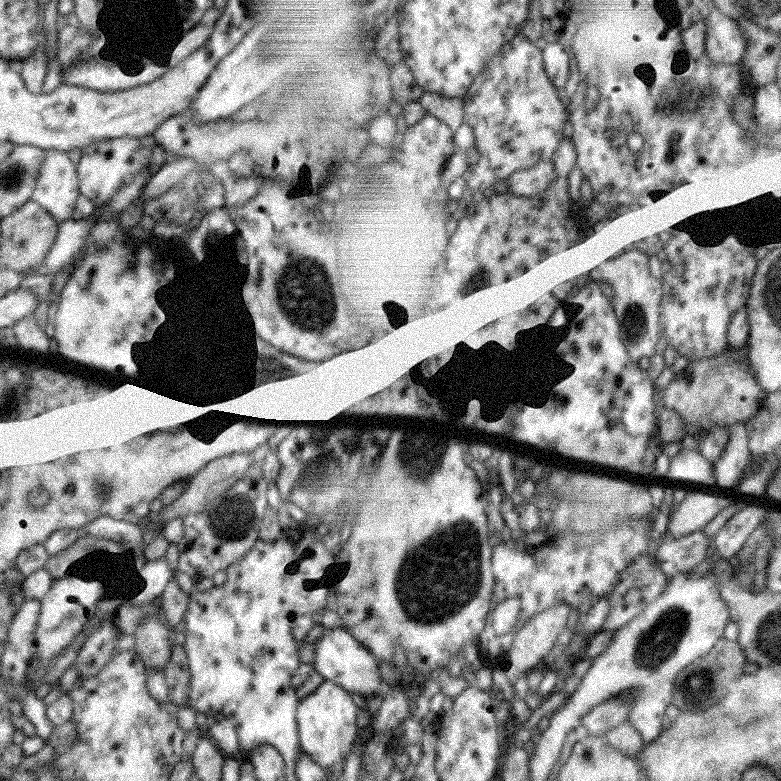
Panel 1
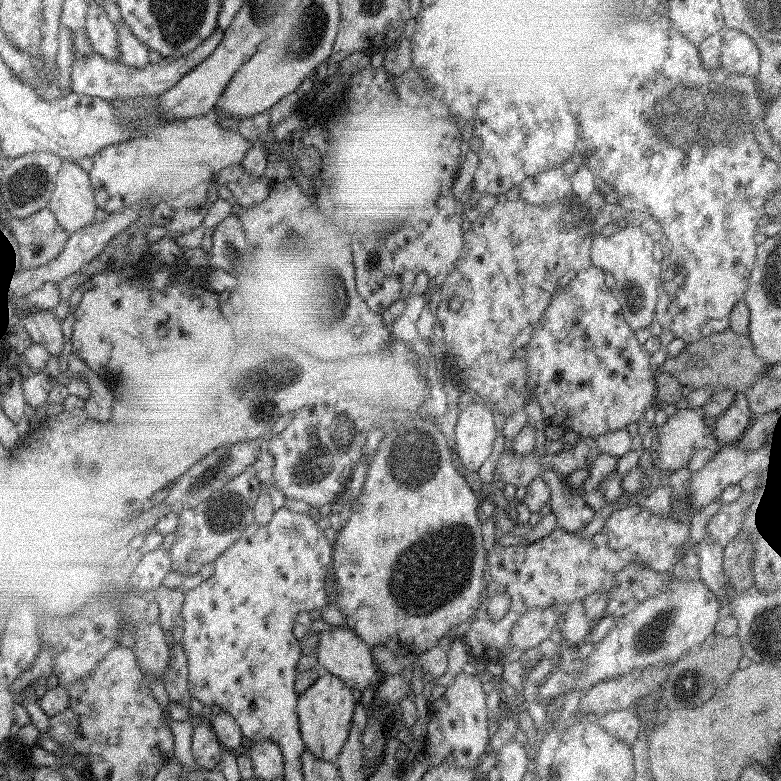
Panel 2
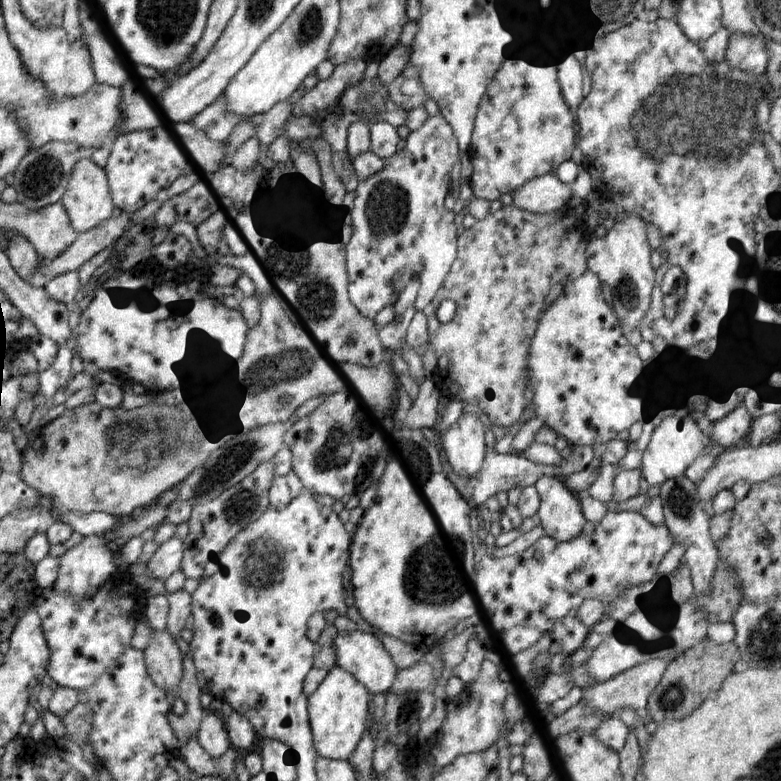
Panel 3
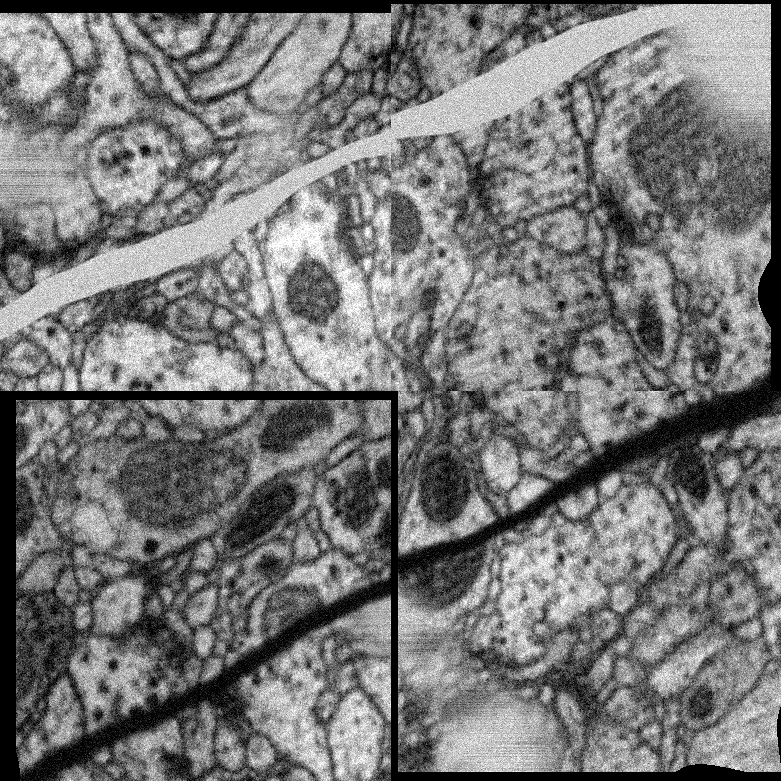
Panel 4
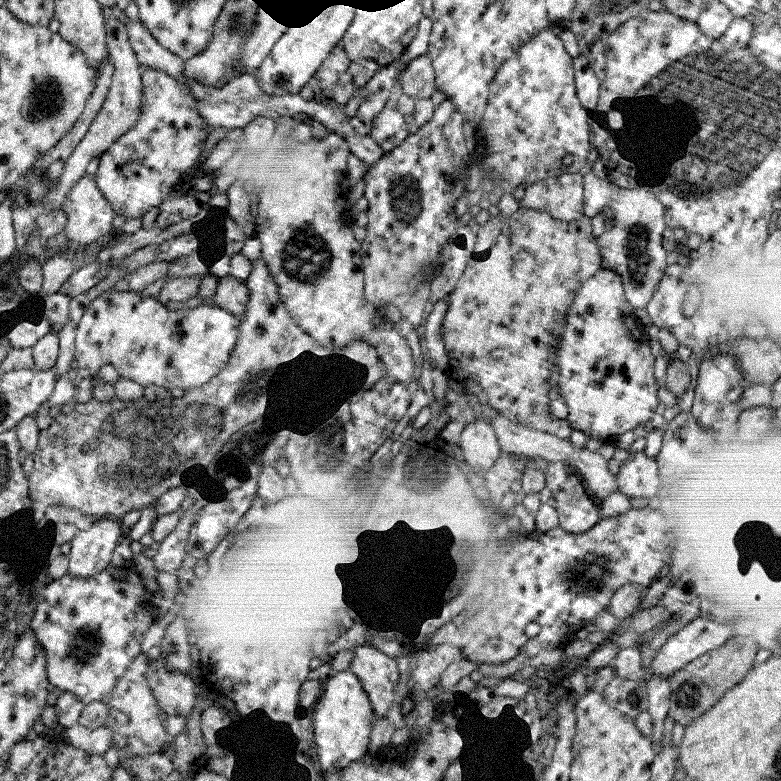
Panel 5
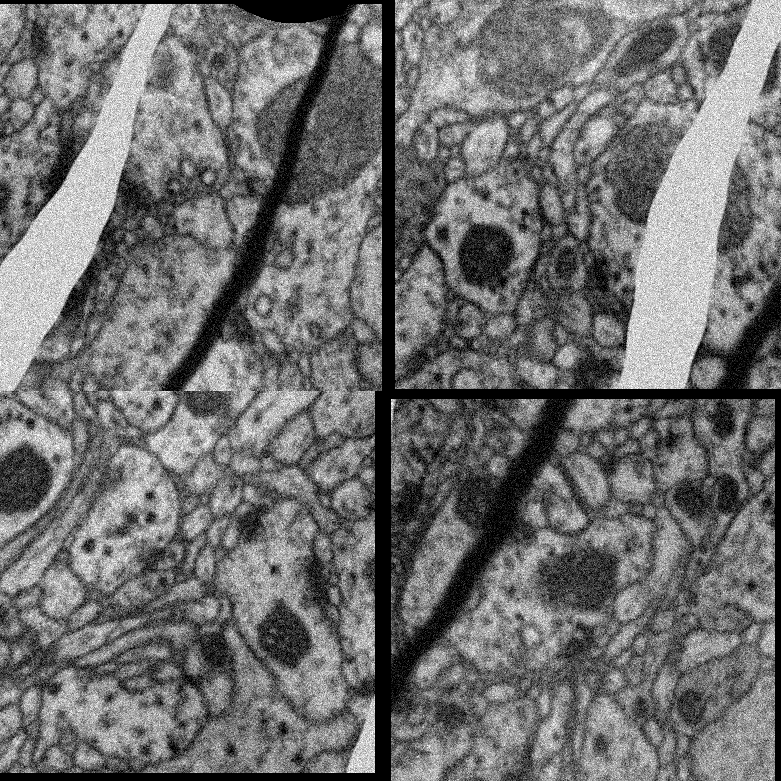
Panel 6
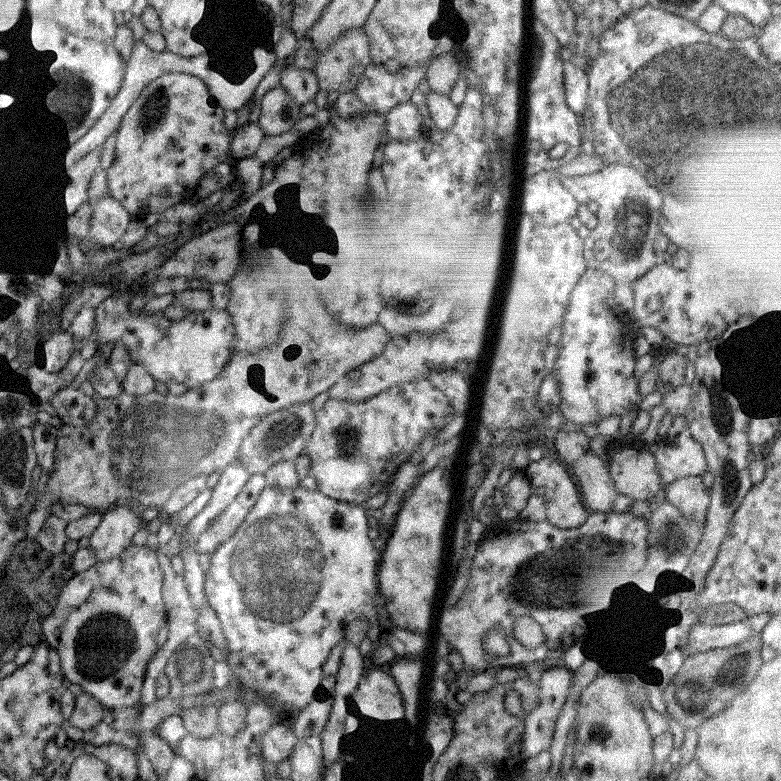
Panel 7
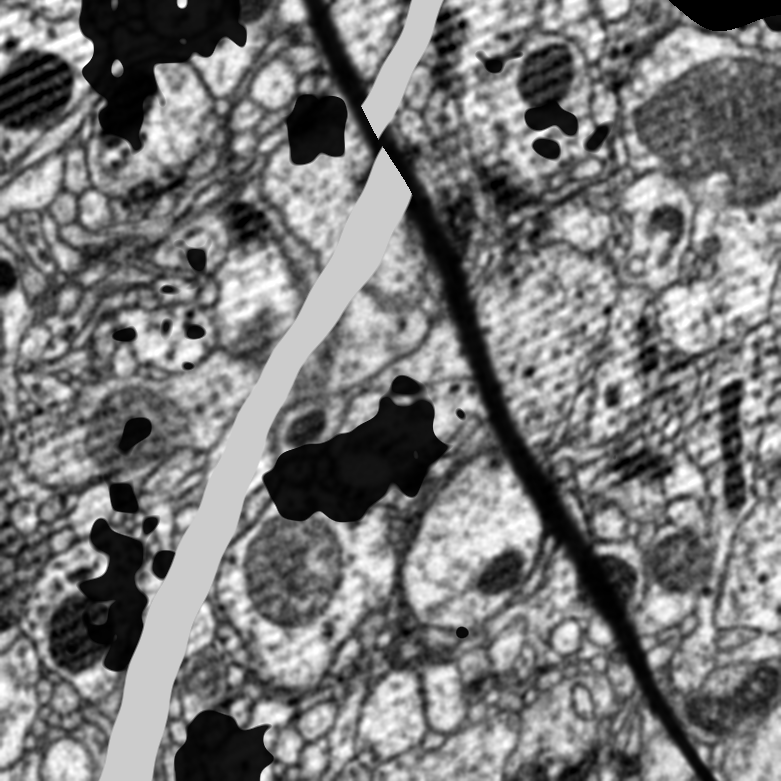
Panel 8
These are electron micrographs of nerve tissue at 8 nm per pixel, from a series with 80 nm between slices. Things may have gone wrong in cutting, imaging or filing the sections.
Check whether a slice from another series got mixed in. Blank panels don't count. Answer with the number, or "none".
none

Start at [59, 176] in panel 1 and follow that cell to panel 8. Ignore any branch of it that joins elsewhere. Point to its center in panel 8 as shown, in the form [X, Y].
[94, 213]

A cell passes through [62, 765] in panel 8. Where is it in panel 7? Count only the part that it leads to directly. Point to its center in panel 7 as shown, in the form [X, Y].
[88, 780]

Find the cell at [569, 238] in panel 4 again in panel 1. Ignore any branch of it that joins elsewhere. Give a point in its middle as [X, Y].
[538, 178]

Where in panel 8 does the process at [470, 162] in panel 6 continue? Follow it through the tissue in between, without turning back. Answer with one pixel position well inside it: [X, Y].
[95, 506]

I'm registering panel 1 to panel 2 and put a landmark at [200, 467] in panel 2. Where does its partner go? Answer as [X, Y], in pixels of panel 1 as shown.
[212, 469]

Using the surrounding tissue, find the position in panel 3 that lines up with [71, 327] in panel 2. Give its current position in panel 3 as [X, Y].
[77, 323]

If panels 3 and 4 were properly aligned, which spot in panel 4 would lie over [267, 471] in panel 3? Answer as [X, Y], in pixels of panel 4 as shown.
[291, 530]

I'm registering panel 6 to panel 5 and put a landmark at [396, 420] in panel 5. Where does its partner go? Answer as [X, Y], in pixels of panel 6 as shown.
[433, 447]

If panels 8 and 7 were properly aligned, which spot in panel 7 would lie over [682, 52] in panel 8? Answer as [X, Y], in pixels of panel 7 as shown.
[652, 36]

